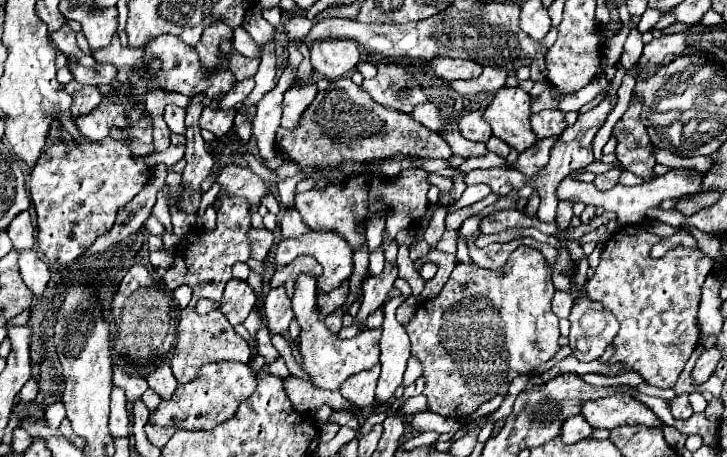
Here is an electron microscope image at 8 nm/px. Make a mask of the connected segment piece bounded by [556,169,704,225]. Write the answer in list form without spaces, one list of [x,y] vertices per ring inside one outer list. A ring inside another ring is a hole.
[[[670,169],[666,175],[656,177],[648,183],[632,185],[632,187],[618,183],[608,191],[598,189],[594,183],[582,183],[578,179],[564,179],[558,185],[556,195],[558,195],[558,199],[566,199],[566,201],[572,201],[572,203],[582,201],[586,205],[592,205],[592,207],[598,207],[598,209],[604,209],[604,211],[614,211],[618,215],[618,221],[622,225],[628,225],[628,223],[642,223],[646,219],[646,211],[652,209],[652,207],[658,207],[664,199],[702,193],[702,177],[704,177],[704,173],[694,171],[694,169]]]

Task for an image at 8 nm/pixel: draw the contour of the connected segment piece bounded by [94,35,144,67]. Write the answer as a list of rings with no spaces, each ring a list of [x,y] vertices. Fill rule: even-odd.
[[[114,35],[112,43],[110,43],[108,47],[94,51],[94,59],[100,61],[100,63],[112,63],[112,65],[116,65],[116,67],[124,67],[124,65],[136,67],[138,63],[144,61],[144,49],[124,47],[124,45],[120,43],[120,39]]]

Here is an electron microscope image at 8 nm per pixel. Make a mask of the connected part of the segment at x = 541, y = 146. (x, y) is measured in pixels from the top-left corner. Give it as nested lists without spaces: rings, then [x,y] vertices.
[[[552,137],[552,139],[538,139],[536,141],[536,147],[524,151],[516,159],[514,167],[518,171],[522,171],[524,175],[528,175],[528,177],[534,175],[534,173],[538,173],[538,171],[542,171],[546,167],[548,159],[550,159],[550,149],[552,149],[552,143],[554,141],[556,141],[556,137]]]

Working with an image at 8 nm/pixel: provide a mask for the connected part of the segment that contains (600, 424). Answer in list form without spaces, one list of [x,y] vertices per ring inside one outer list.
[[[612,395],[588,401],[582,405],[582,415],[596,429],[616,429],[632,423],[658,429],[664,427],[664,421],[648,405],[630,395]]]

